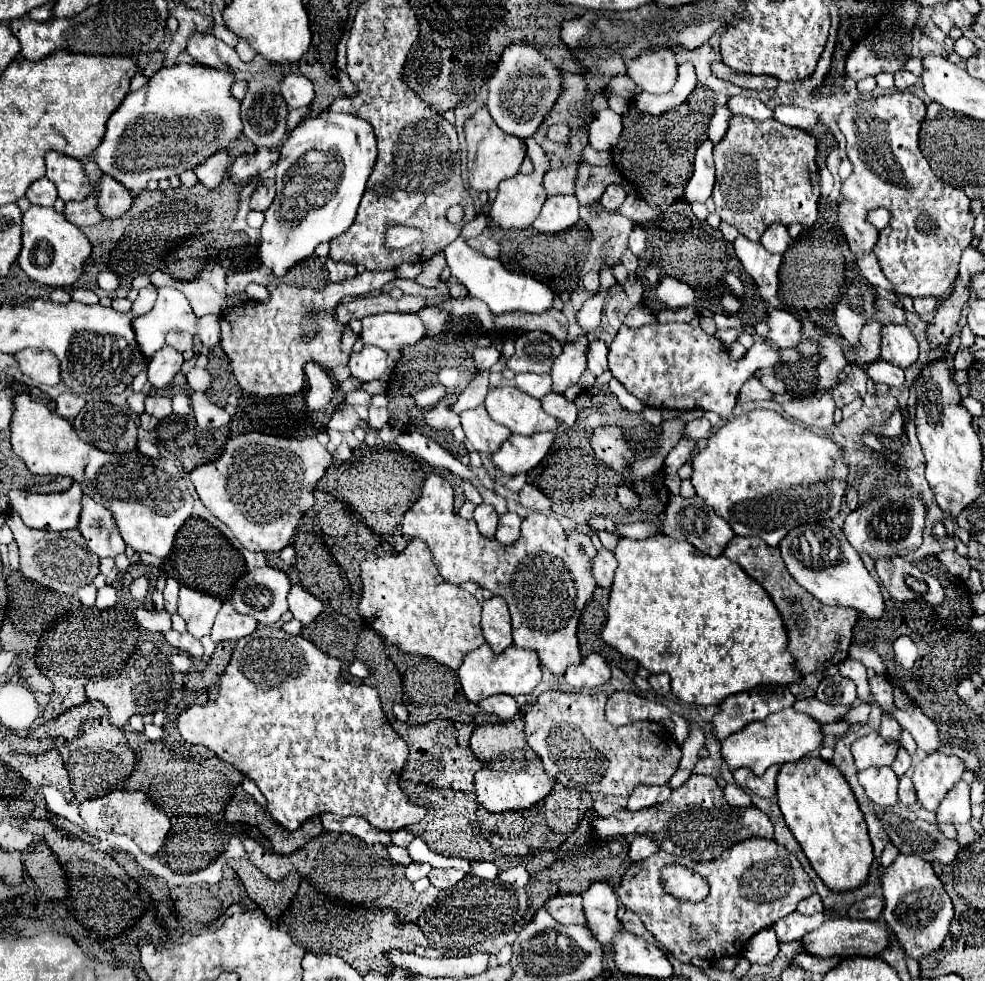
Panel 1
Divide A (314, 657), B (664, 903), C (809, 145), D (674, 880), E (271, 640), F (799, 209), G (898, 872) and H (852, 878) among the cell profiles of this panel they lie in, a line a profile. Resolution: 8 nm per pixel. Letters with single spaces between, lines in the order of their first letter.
A E
B
C F
D
G
H

